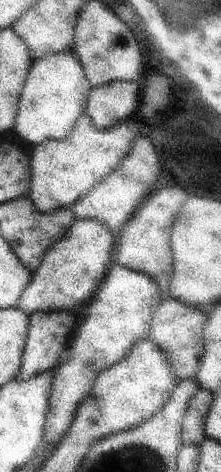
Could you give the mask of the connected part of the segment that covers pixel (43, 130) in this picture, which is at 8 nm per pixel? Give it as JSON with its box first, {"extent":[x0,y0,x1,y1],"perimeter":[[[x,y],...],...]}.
{"extent":[16,52,90,146],"perimeter":[[[70,52],[50,54],[44,56],[42,60],[34,60],[30,80],[26,80],[26,92],[22,96],[22,112],[18,112],[18,128],[16,128],[16,134],[20,134],[24,142],[38,146],[48,138],[64,140],[72,132],[76,118],[86,108],[86,94],[90,90],[80,63]]]}

